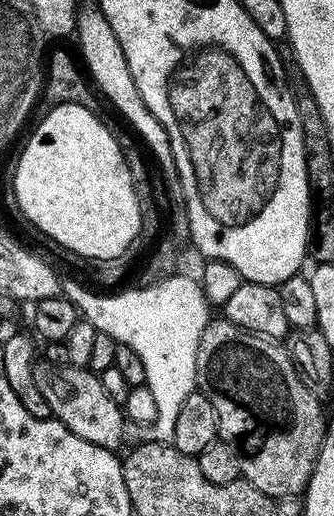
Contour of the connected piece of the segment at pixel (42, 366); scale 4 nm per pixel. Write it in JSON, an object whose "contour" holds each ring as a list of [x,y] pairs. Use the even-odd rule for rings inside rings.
{"contour":[[[40,359],[36,362],[34,381],[38,383],[38,391],[42,391],[46,403],[50,403],[52,417],[74,431],[78,439],[86,439],[86,443],[94,443],[98,447],[119,450],[119,445],[124,441],[126,426],[123,408],[114,399],[110,399],[106,387],[91,369],[70,364],[54,366]]]}

